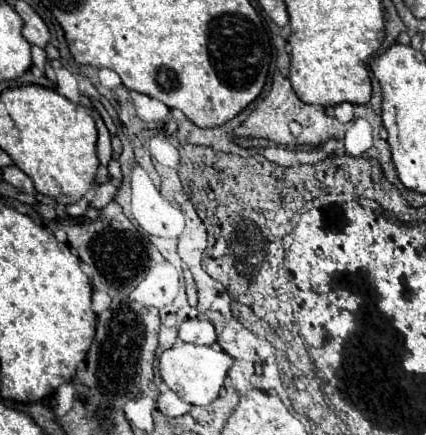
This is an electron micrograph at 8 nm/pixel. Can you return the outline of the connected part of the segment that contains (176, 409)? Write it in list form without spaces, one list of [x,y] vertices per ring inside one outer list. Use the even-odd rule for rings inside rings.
[[[163,390],[159,396],[157,396],[157,408],[165,414],[165,416],[171,416],[171,418],[177,418],[177,416],[183,416],[191,410],[191,406],[187,402],[183,402],[175,392],[171,390]]]

